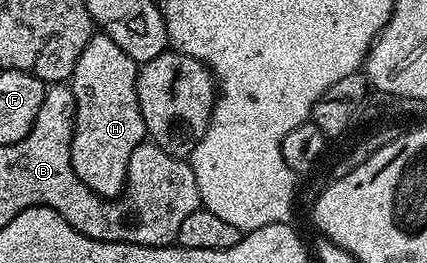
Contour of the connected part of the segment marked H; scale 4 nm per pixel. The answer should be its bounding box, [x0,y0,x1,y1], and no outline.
[70,35,146,199]

